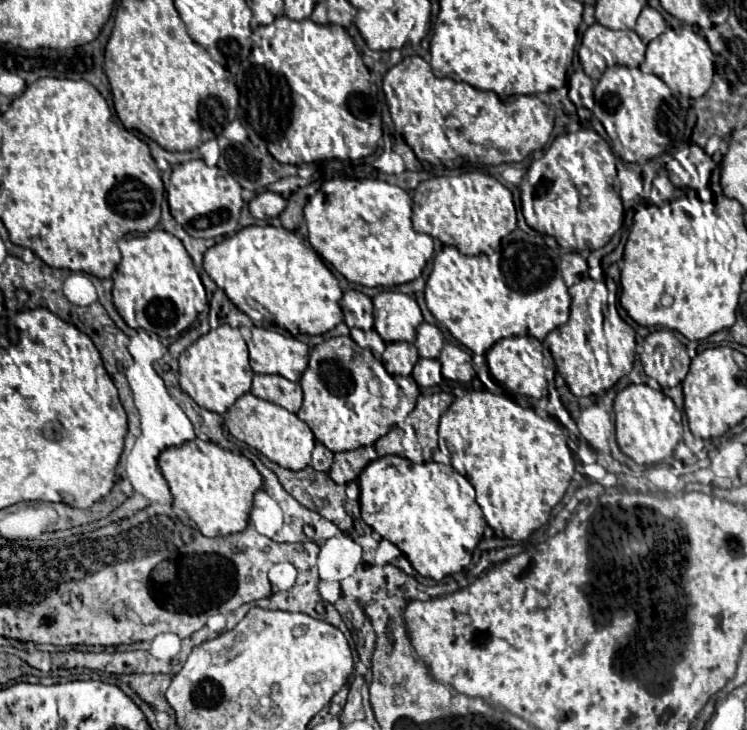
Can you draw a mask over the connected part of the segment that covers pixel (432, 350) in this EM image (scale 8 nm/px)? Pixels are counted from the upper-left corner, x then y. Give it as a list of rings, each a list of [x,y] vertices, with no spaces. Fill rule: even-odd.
[[[423,322],[417,328],[417,340],[415,348],[419,350],[421,358],[439,358],[439,352],[443,348],[443,334],[435,324]]]

